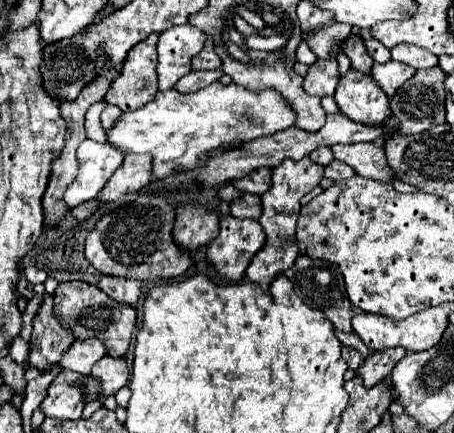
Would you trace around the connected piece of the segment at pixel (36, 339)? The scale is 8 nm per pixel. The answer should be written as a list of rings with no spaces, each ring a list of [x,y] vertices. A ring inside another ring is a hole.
[[[45,296],[33,320],[29,366],[37,368],[41,374],[49,372],[61,362],[61,356],[71,348],[73,342],[73,332],[69,332],[69,328],[65,328],[53,314],[53,296]]]

